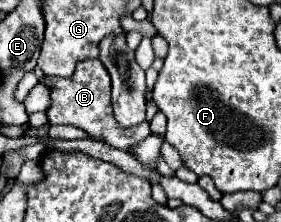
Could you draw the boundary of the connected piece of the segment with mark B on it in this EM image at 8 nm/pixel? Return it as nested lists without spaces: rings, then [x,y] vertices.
[[[84,60],[70,78],[44,78],[44,84],[52,88],[52,104],[46,110],[50,124],[76,126],[94,140],[102,140],[120,150],[134,150],[146,136],[150,136],[150,123],[147,121],[130,128],[118,128],[118,124],[114,124],[110,104],[110,76],[106,76],[106,68],[102,68],[100,60]]]

